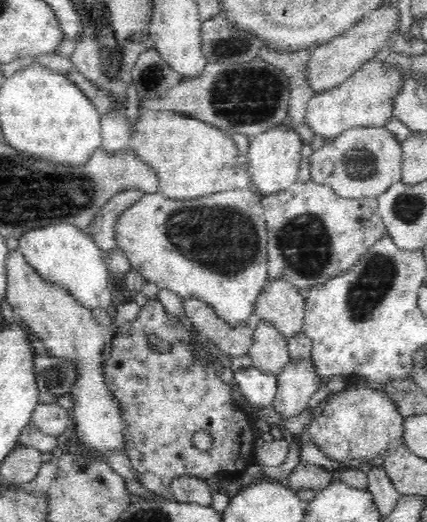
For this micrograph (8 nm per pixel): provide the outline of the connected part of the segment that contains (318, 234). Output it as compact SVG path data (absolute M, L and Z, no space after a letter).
M241 154L240 162L245 167L249 177L249 188L258 195L264 208L265 224L267 229L267 272L269 279L284 278L294 282L298 289L303 287L312 288L322 283L330 276L338 272L346 271L354 265L365 251L387 231L386 224L380 215L377 198L366 196L356 199L346 198L338 195L334 188L326 184L300 181L294 182L284 191L272 195L264 195L254 184L254 178L250 176L250 166L248 166L248 155Z

